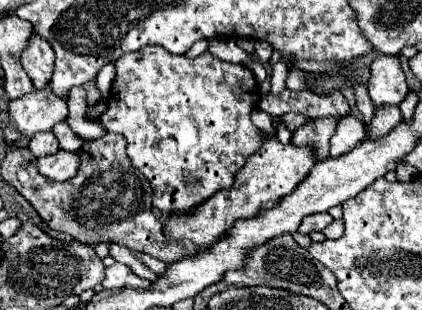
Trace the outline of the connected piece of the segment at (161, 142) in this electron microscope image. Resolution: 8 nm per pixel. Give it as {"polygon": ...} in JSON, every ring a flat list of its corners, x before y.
{"polygon":[[162,46,140,48,138,52,120,56,114,64,118,74,108,96,108,110,100,116,100,122,108,132,118,132,128,140,130,162,148,178,154,190,152,204,162,212,162,220,170,214,184,216,216,192,232,188,246,158,264,144,260,130,250,120,260,100,254,72,244,64,224,62,210,52,188,58,184,54,172,54]]}

